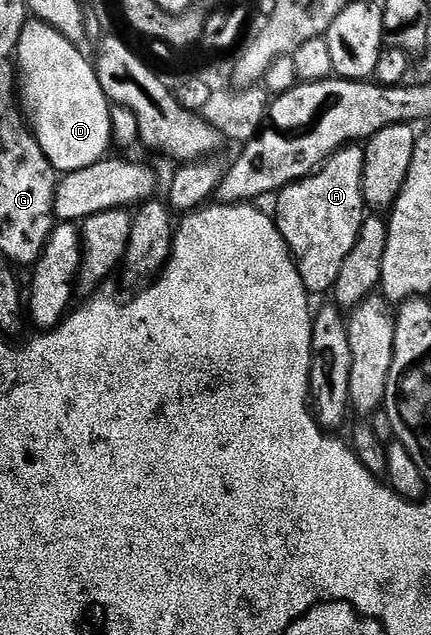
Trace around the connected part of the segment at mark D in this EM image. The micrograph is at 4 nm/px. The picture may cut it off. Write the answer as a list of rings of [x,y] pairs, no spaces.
[[[27,20],[20,31],[18,52],[16,54],[16,93],[20,98],[24,116],[34,137],[40,143],[40,151],[48,155],[48,163],[65,175],[92,167],[103,160],[112,149],[112,130],[110,128],[110,106],[106,93],[100,87],[97,68],[81,53],[75,42],[64,39],[60,31],[48,27],[42,21]]]

